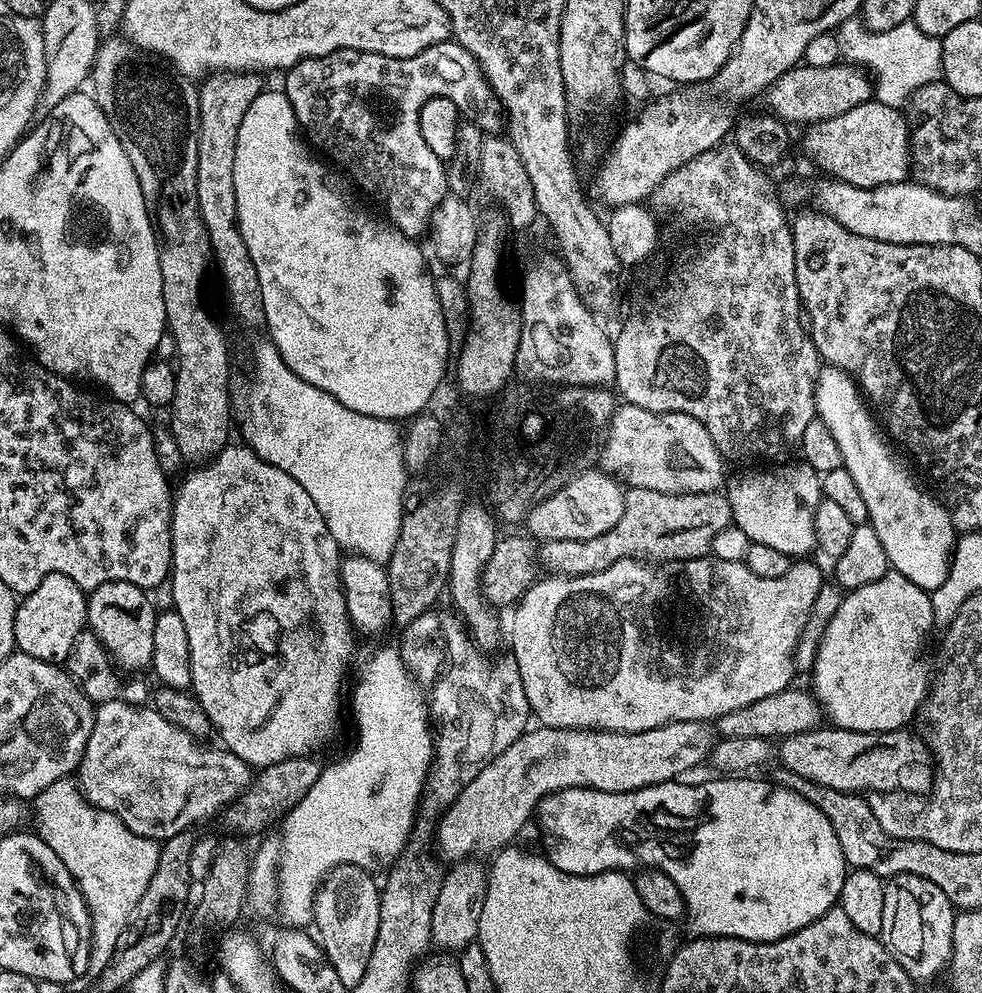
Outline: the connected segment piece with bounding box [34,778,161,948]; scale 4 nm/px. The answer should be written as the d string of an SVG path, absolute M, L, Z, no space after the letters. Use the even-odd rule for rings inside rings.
M68 778L46 786L35 796L34 804L35 831L65 863L91 912L91 939L100 948L114 947L124 923L134 916L136 904L150 885L161 845L127 828L112 812L95 808Z

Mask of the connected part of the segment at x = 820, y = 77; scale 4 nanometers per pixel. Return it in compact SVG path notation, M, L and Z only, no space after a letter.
M837 62L828 67L799 64L780 75L766 90L767 96L771 113L779 121L806 126L836 117L871 99L872 82L863 69L846 62Z

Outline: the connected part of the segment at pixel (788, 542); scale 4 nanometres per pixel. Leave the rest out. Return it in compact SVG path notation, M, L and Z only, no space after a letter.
M780 462L768 466L765 472L740 472L729 479L726 484L726 495L732 511L732 524L743 530L753 544L771 546L782 550L789 558L808 558L817 551L816 531L814 530L814 510L822 499L822 476L803 462Z

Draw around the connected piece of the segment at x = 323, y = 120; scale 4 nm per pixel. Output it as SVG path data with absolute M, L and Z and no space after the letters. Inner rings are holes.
M446 39L442 43L430 46L426 50L419 52L417 56L411 56L410 58L390 58L389 56L374 54L373 52L343 48L325 56L315 56L309 60L300 60L294 67L287 69L285 76L288 77L284 80L282 91L287 96L290 106L294 110L297 125L302 129L303 135L313 145L316 143L318 147L325 148L352 175L352 180L358 187L365 188L370 195L376 196L377 202L384 207L385 213L383 212L383 215L389 224L394 225L402 234L413 238L420 238L423 232L425 235L432 223L432 215L435 212L435 208L449 195L448 177L450 172L446 167L445 161L440 160L438 154L434 154L434 150L430 150L430 146L426 146L426 138L422 138L420 111L422 110L422 106L426 106L426 102L431 96L445 96L454 101L457 106L465 106L464 104L484 104L487 100L490 100L488 82L484 79L484 73L480 71L479 62L462 45L453 42L451 39Z

